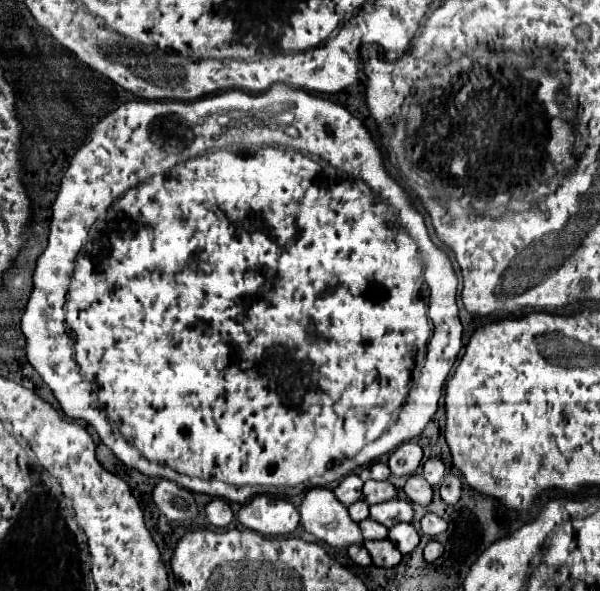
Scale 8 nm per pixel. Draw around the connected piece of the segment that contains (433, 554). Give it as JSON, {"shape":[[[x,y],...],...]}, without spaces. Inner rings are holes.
{"shape":[[[431,539],[431,541],[427,543],[427,547],[425,547],[425,559],[431,563],[431,561],[439,559],[439,557],[441,557],[441,553],[443,553],[441,543],[439,543],[439,541],[435,541],[435,539]]]}

